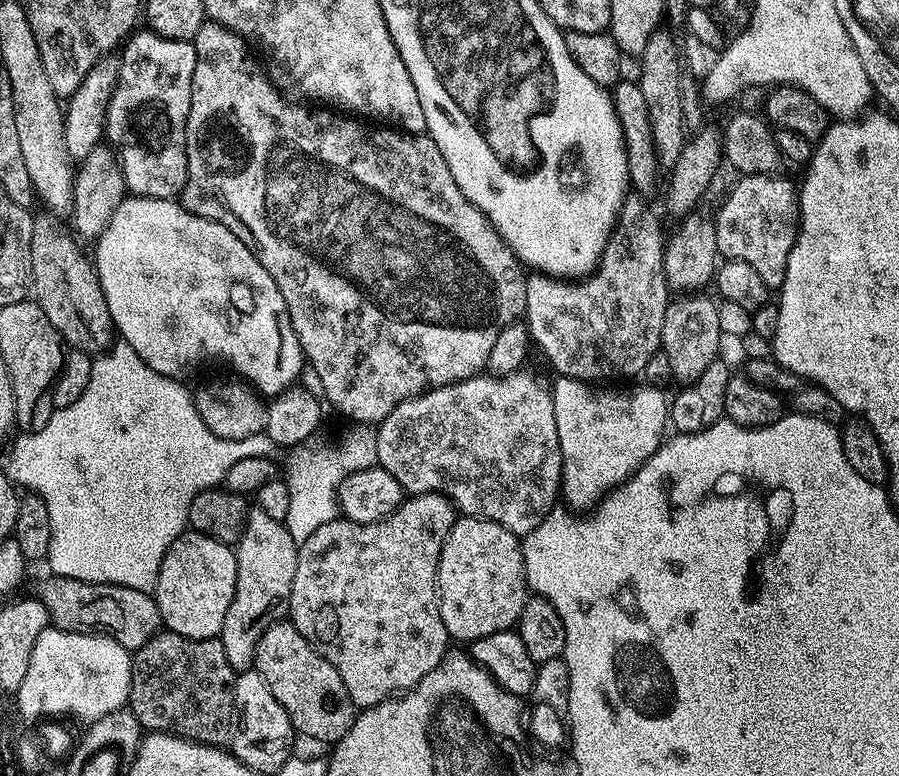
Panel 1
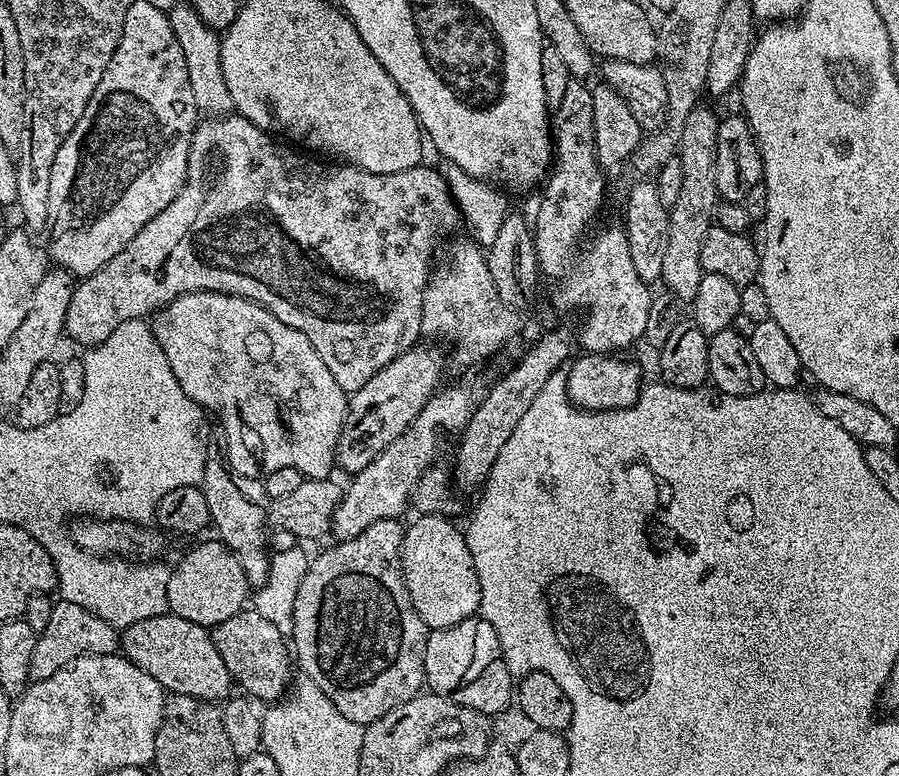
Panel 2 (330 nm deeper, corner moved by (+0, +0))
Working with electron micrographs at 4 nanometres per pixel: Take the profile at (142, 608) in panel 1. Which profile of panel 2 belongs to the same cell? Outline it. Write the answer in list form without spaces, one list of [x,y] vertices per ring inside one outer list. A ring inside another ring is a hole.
[[[171,614],[142,618],[142,622],[134,622],[123,629],[120,648],[129,662],[138,666],[138,670],[146,670],[146,674],[150,674],[154,682],[164,687],[165,693],[173,696],[189,696],[199,700],[220,702],[229,695],[228,687],[233,687],[234,684],[232,675],[226,670],[226,662],[222,662],[222,654],[218,654],[218,646],[214,646],[211,631],[194,622],[186,622],[186,618],[178,618]]]

